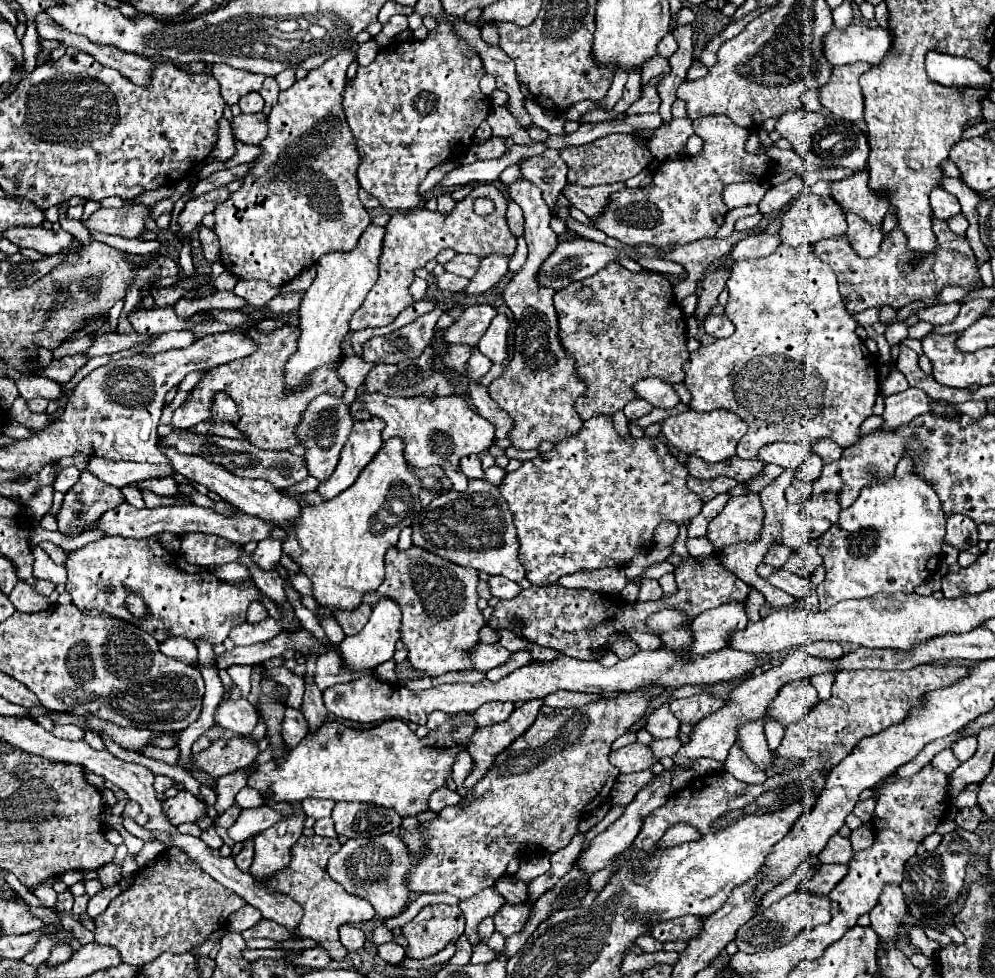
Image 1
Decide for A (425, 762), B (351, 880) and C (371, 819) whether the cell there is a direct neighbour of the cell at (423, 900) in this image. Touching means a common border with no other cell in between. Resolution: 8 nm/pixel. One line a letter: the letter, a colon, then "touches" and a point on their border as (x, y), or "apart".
A: apart
B: touches (400, 913)
C: apart

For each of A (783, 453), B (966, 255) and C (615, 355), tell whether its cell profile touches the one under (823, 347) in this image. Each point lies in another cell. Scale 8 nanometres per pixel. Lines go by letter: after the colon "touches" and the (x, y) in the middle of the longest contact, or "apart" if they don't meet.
A: touches (783, 441)
B: touches (834, 275)
C: touches (683, 368)

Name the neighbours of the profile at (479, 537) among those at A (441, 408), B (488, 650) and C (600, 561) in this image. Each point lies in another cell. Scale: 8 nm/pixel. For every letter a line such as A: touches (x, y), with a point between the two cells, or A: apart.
A: touches (466, 488)
B: apart
C: touches (515, 530)

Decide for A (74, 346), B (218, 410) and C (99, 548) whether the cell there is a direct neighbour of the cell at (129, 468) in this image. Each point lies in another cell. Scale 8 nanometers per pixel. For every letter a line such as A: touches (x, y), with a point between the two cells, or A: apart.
A: apart
B: apart
C: apart

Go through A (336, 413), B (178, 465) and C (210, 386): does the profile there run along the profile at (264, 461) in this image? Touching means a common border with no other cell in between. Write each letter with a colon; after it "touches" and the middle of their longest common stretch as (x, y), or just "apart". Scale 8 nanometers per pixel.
A: touches (306, 467)
B: touches (222, 466)
C: touches (263, 447)

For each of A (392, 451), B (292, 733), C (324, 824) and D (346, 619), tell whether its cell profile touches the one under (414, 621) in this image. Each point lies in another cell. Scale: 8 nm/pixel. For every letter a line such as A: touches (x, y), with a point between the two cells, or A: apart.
A: touches (383, 572)
B: apart
C: apart
D: touches (367, 604)

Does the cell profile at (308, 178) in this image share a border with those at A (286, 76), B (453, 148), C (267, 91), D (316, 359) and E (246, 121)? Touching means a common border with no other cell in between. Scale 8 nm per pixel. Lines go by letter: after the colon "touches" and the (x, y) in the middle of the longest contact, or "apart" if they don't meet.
A: touches (289, 87)
B: touches (351, 134)
C: touches (277, 99)
D: touches (345, 251)
E: touches (266, 132)

